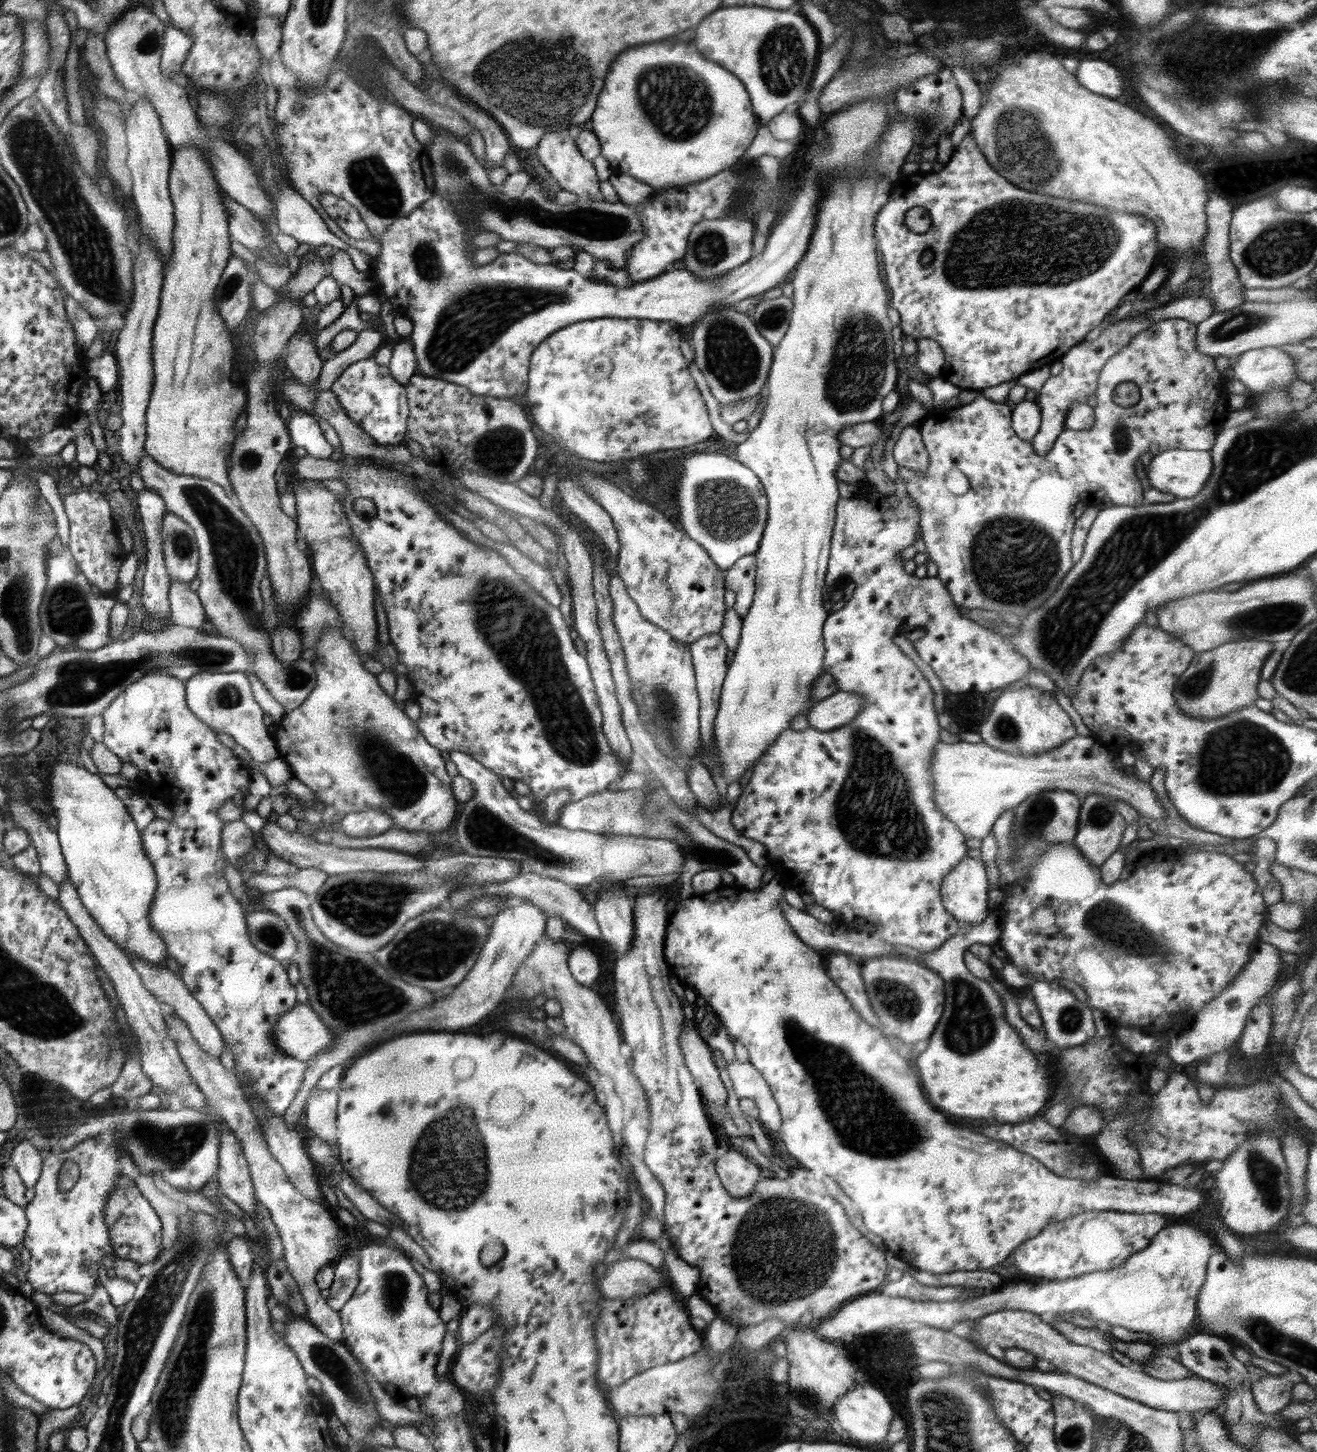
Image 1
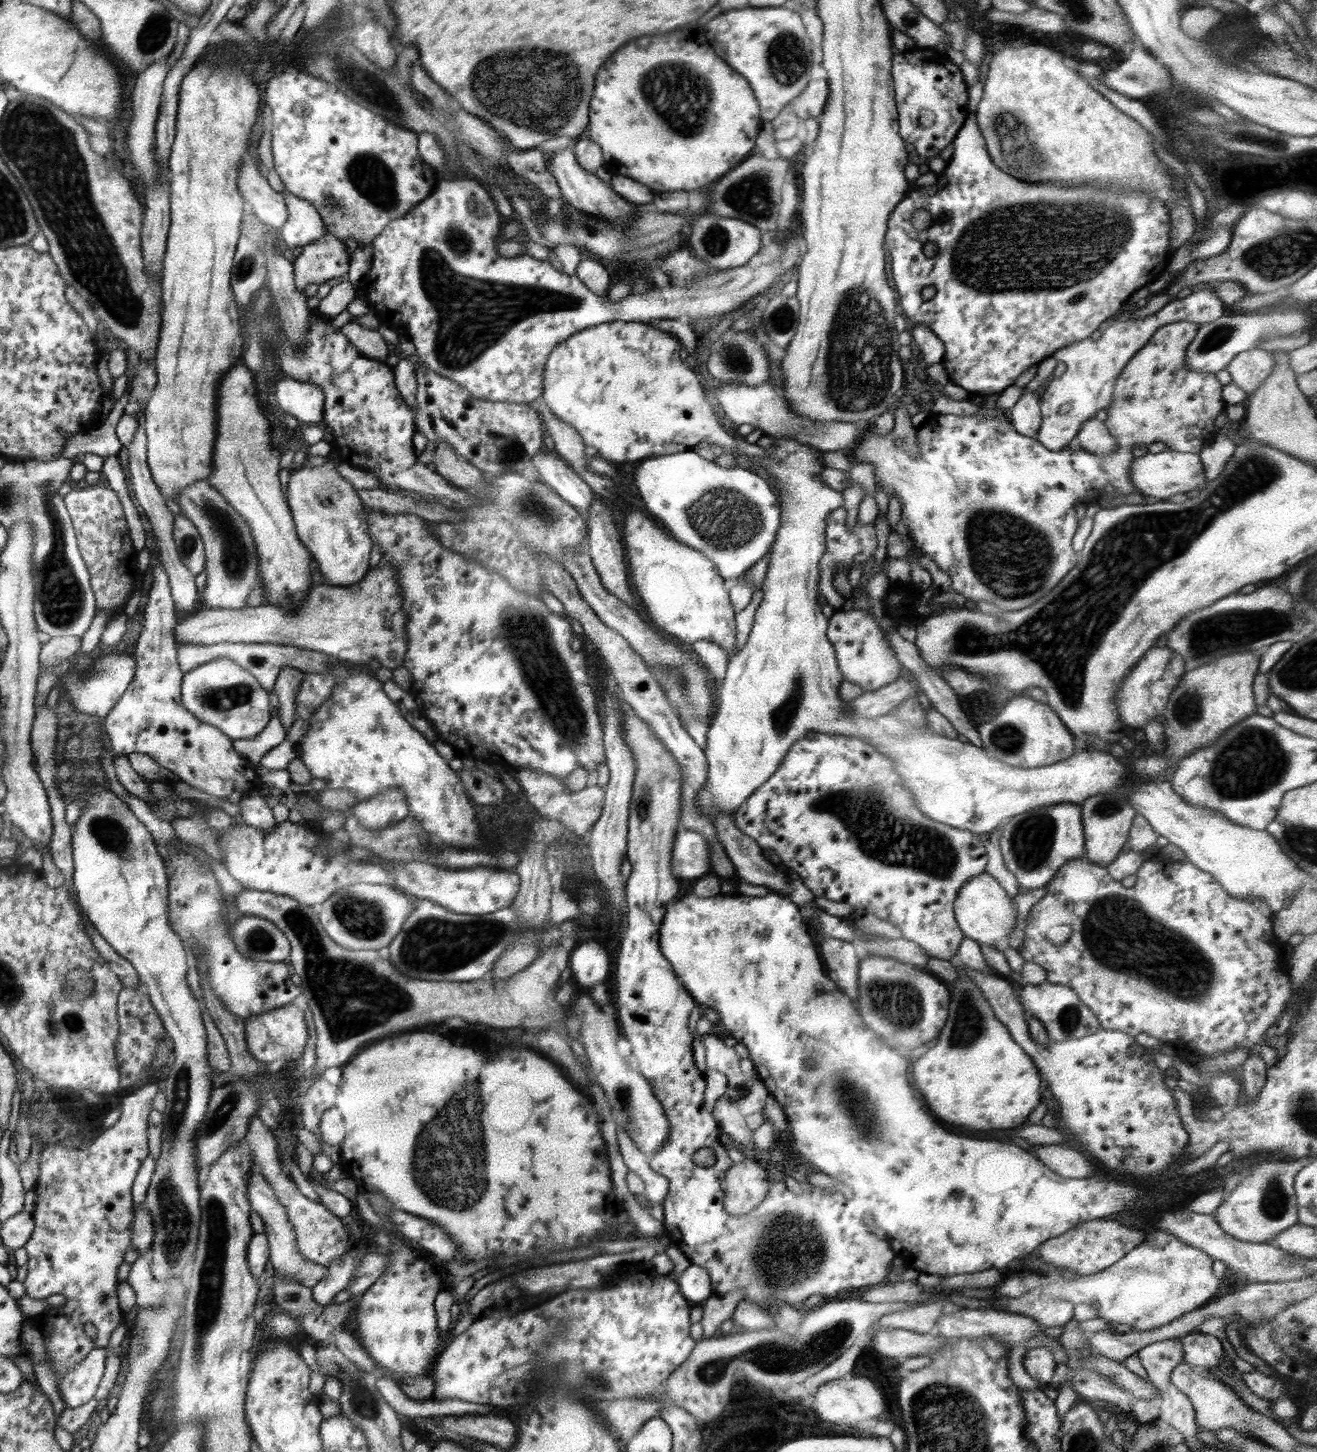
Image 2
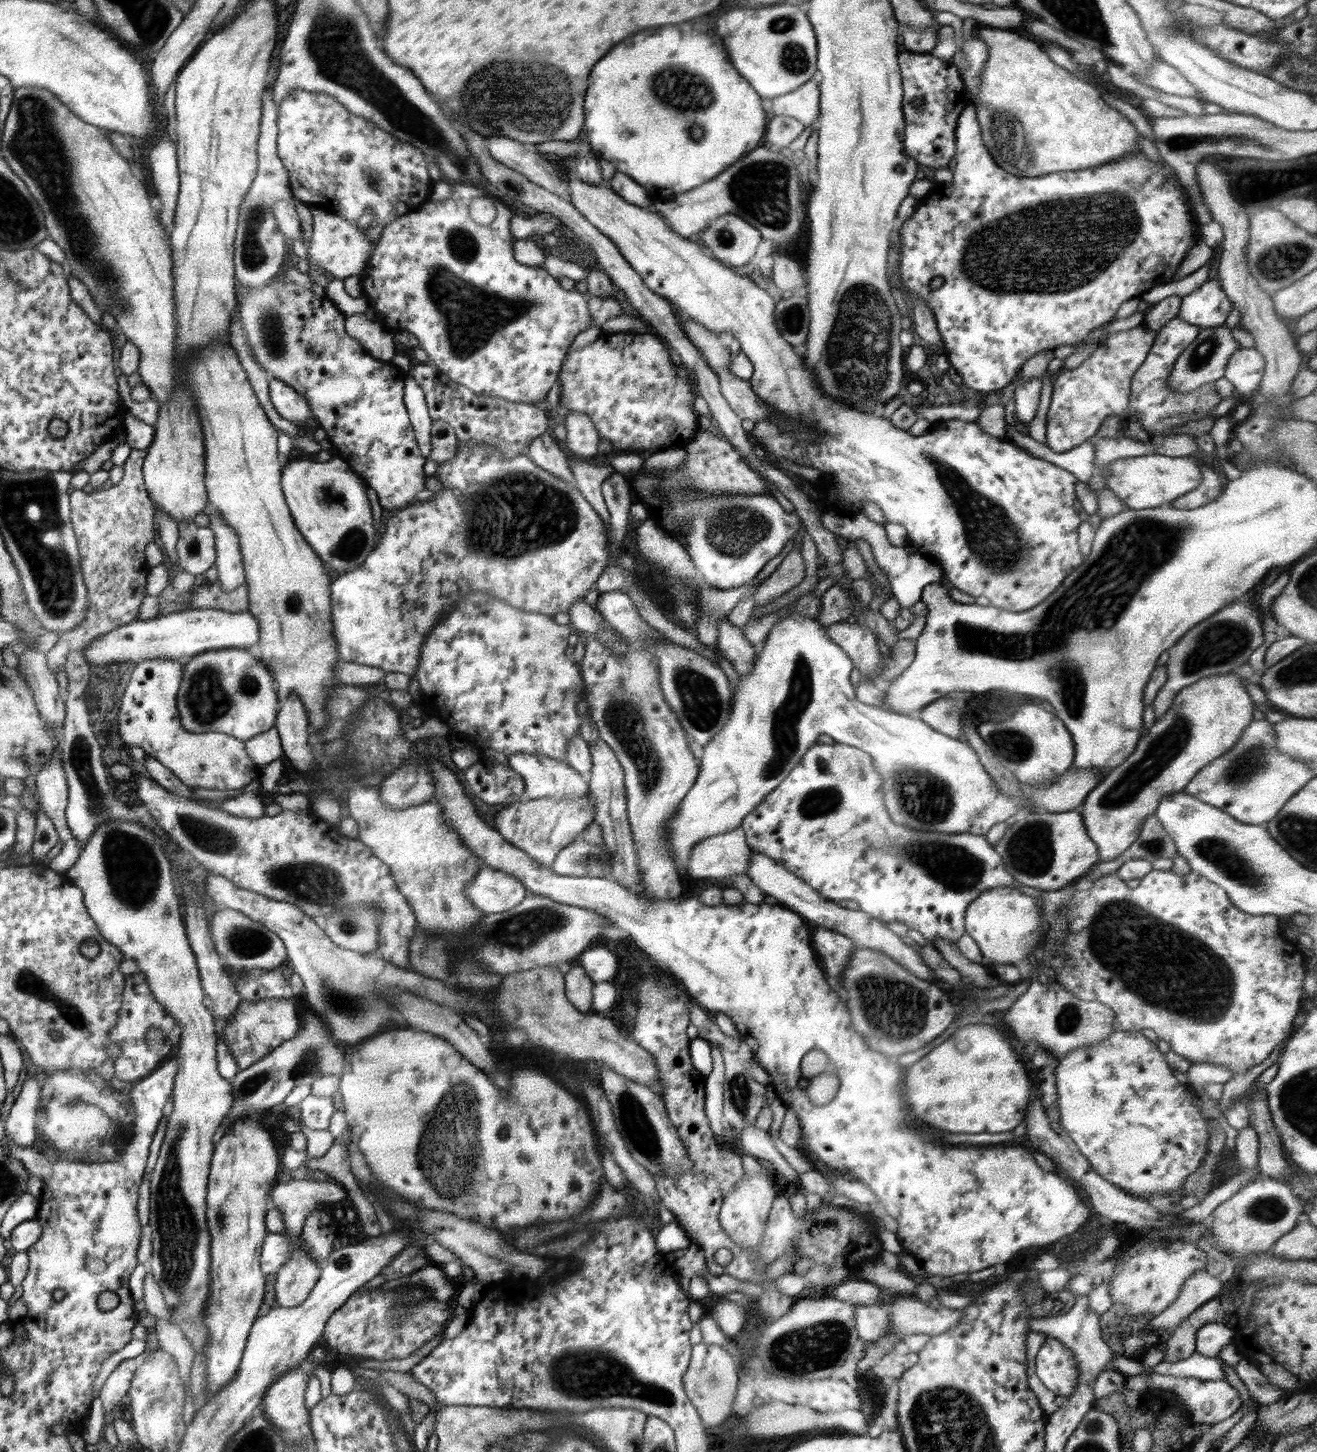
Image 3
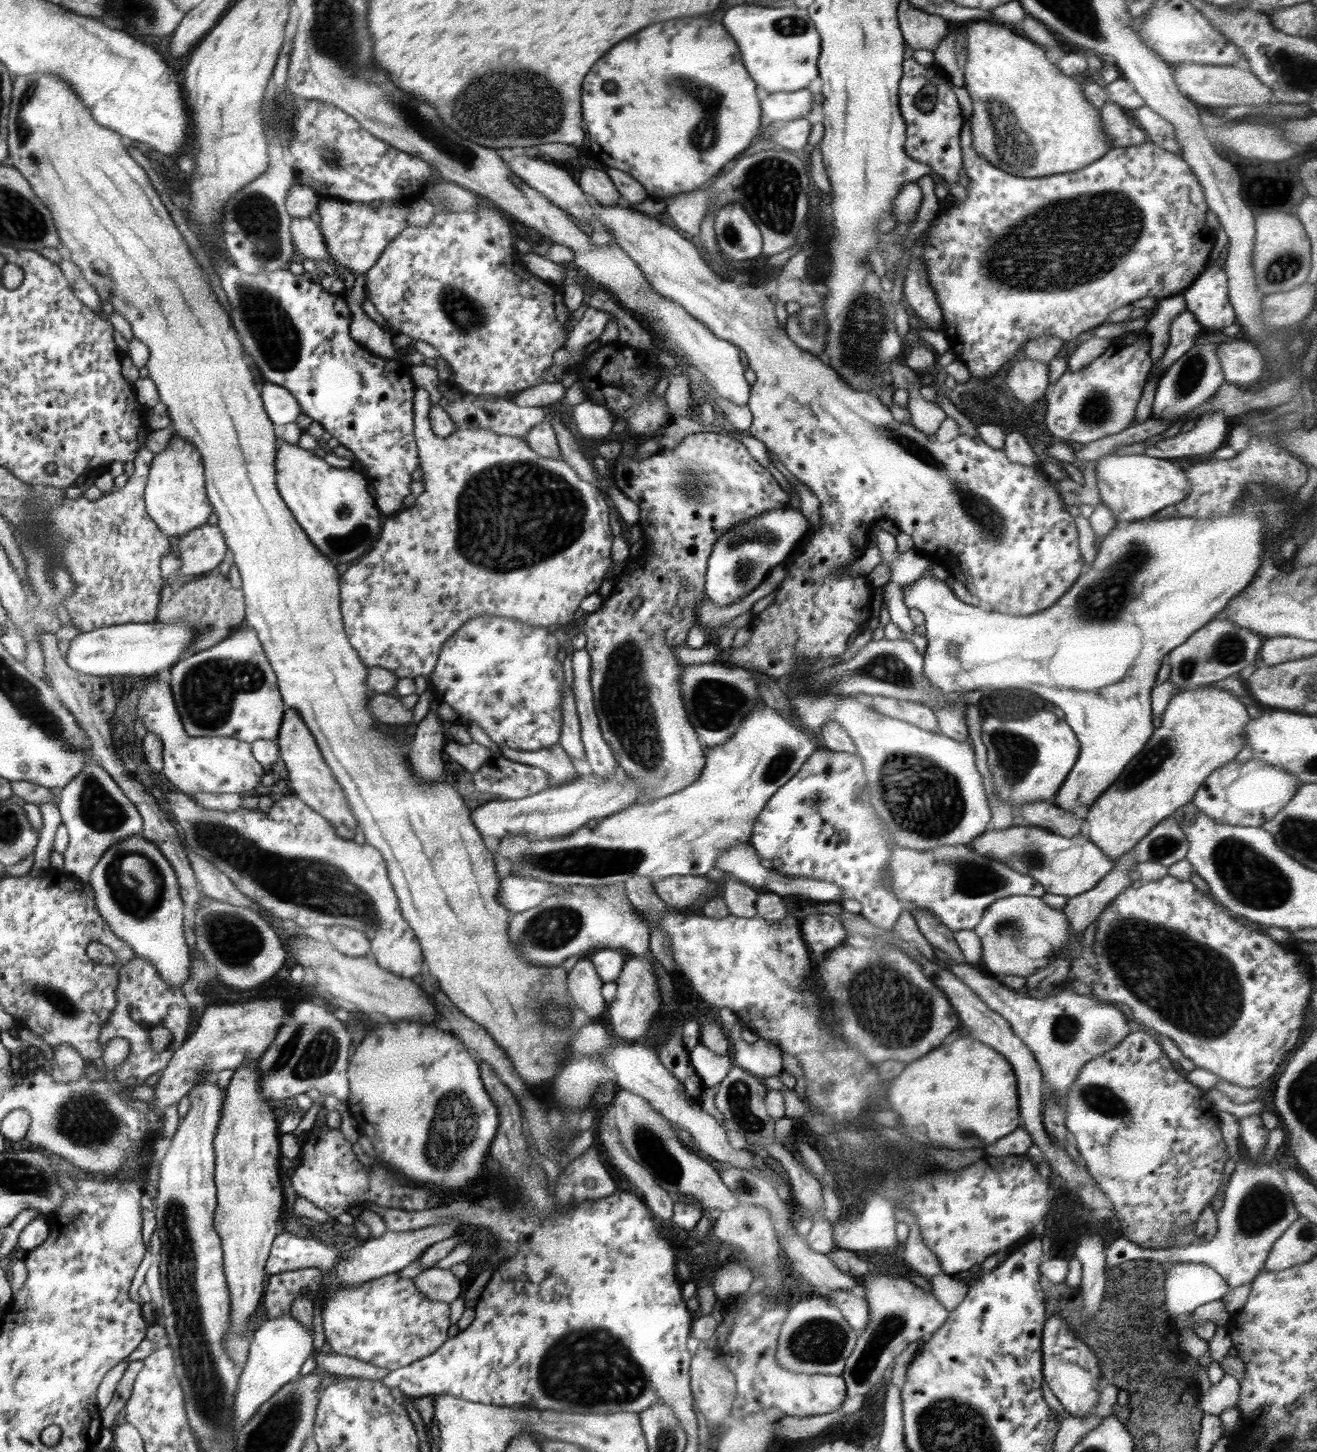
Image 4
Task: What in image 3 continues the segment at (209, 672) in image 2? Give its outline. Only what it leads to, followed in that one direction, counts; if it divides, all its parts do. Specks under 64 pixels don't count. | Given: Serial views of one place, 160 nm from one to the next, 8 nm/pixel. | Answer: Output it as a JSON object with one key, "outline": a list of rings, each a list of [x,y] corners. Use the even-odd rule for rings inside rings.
{"outline":[[[209,649],[184,665],[177,694],[181,725],[188,732],[222,732],[241,741],[250,740],[275,726],[280,702],[273,677],[250,656],[251,649]]]}

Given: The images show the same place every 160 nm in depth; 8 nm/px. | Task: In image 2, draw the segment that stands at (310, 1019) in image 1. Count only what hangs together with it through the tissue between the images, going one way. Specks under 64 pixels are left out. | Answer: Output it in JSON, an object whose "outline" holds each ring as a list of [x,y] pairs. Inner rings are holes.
{"outline":[[[293,1003],[282,1008],[272,1009],[245,1020],[245,1037],[248,1052],[259,1062],[272,1066],[274,1072],[280,1070],[286,1062],[301,1056],[308,1042],[308,1027],[304,1012]]]}

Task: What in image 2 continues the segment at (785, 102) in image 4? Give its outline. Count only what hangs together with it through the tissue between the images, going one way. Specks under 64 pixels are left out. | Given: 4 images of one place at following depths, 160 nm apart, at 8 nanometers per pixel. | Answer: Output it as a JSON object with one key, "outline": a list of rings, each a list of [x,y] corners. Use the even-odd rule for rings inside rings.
{"outline":[[[810,80],[806,88],[788,104],[787,109],[799,119],[820,117],[829,95],[829,84],[825,80]]]}

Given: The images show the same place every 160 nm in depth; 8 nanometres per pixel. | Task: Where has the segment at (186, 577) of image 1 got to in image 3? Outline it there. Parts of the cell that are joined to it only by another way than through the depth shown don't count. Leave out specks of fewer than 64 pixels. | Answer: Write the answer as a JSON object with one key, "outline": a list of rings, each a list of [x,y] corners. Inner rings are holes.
{"outline":[[[179,522],[178,528],[178,564],[194,575],[205,573],[216,560],[215,534],[194,522]]]}

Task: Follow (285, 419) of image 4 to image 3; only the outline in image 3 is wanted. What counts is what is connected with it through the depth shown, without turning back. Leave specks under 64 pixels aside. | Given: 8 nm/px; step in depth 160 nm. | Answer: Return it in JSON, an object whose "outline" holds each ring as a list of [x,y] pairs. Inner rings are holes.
{"outline":[[[270,377],[269,395],[270,402],[282,418],[292,422],[314,419],[313,412],[310,410],[311,406],[308,406],[306,398],[281,380]]]}

